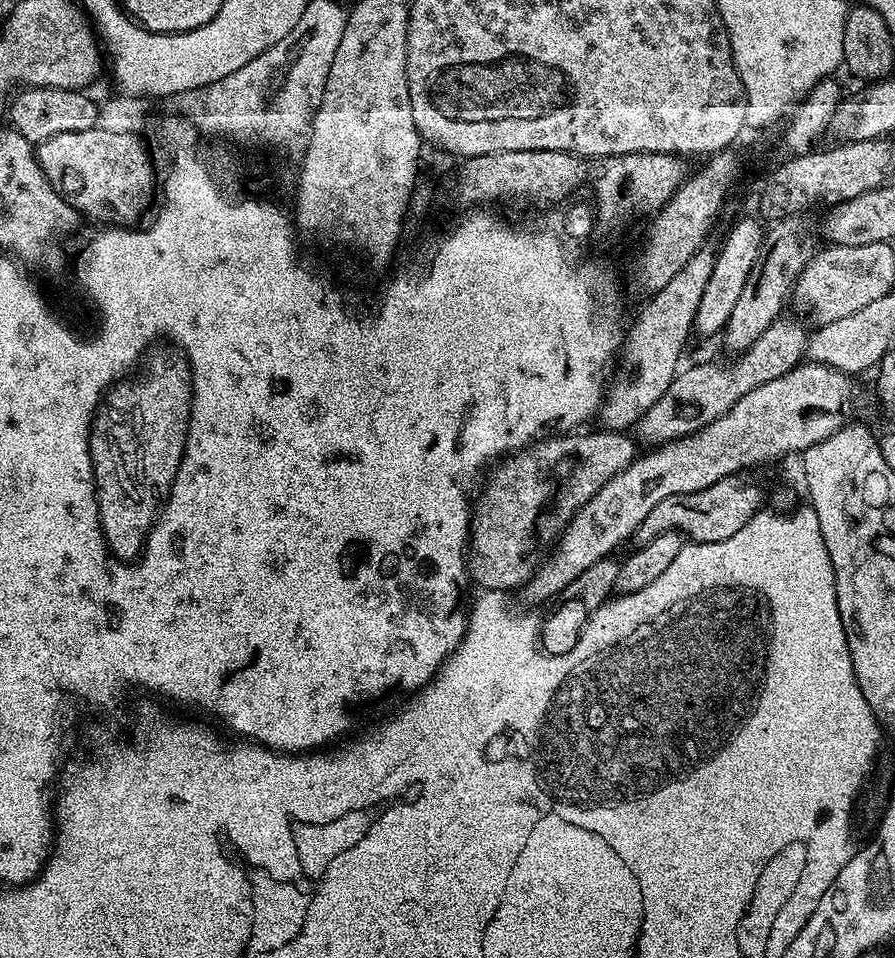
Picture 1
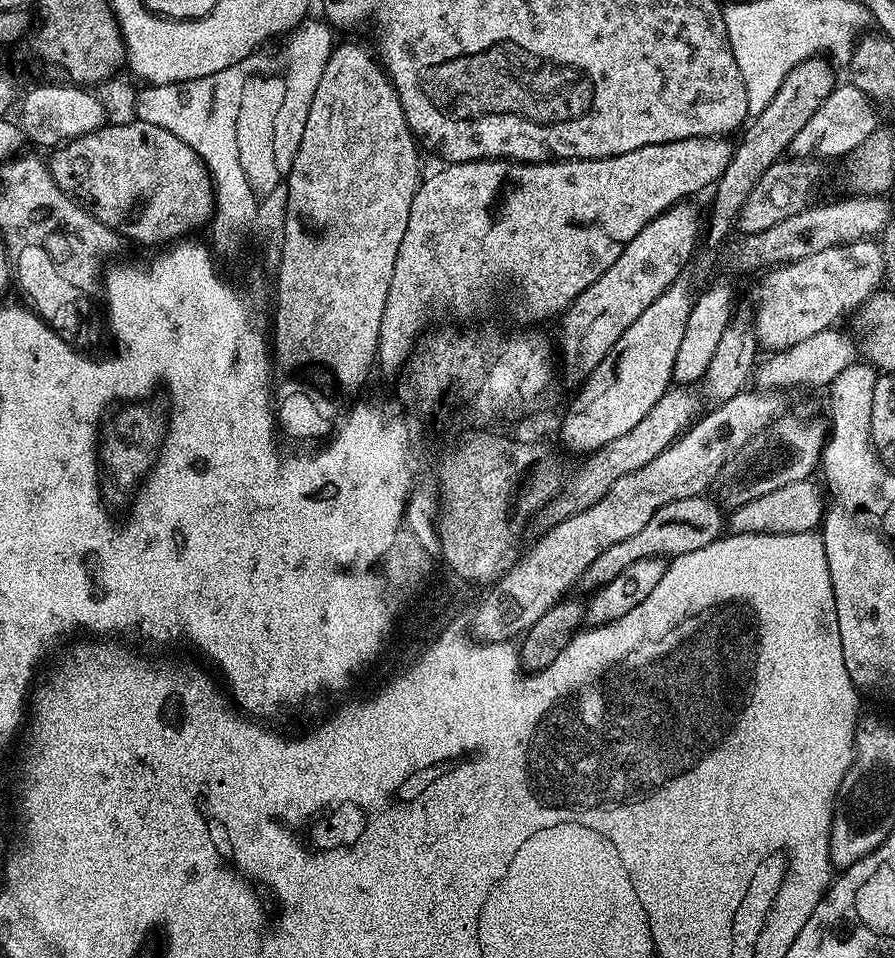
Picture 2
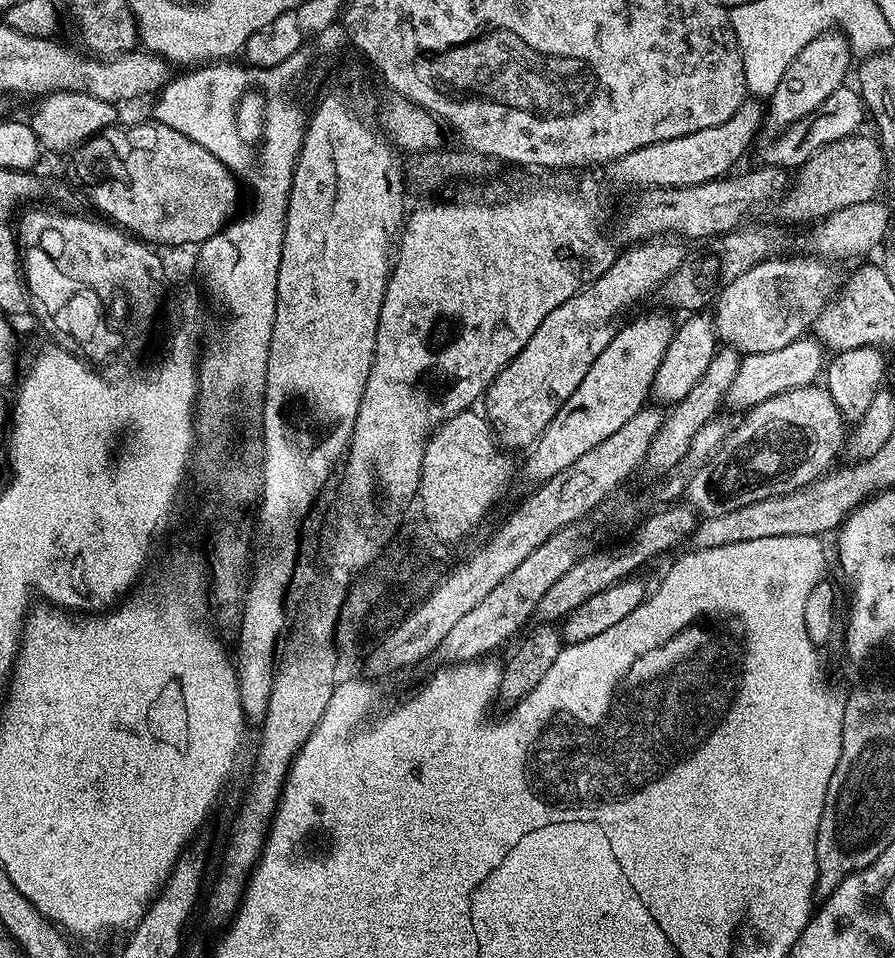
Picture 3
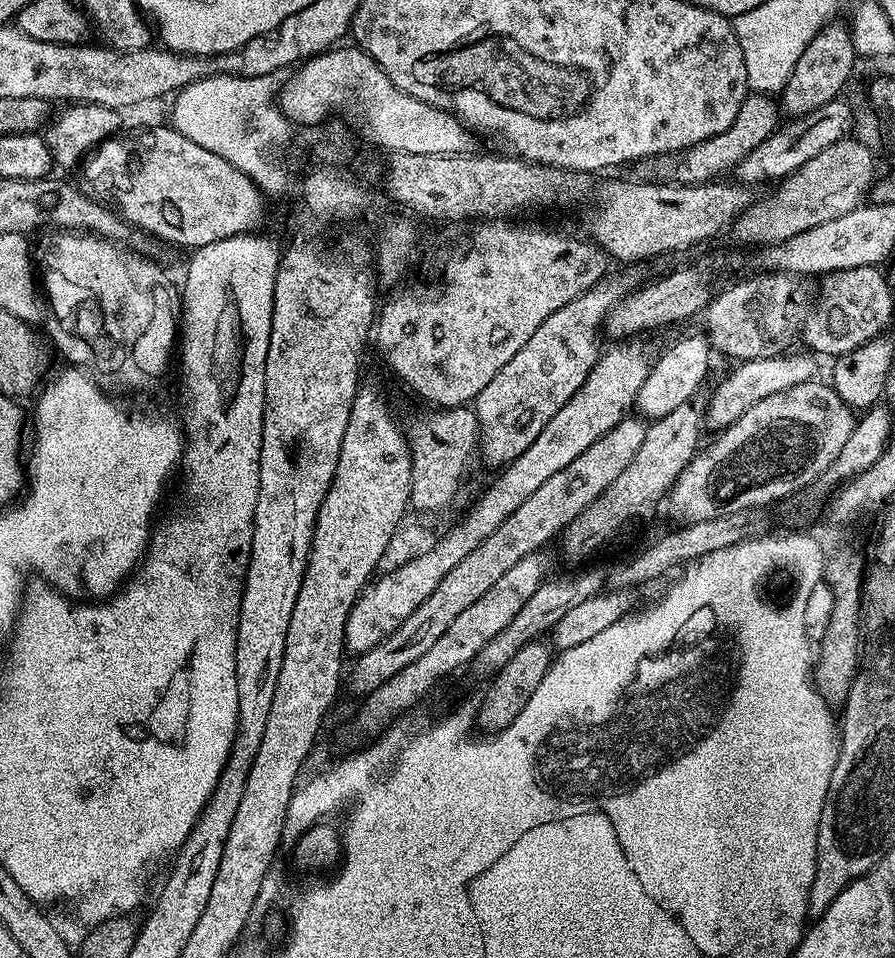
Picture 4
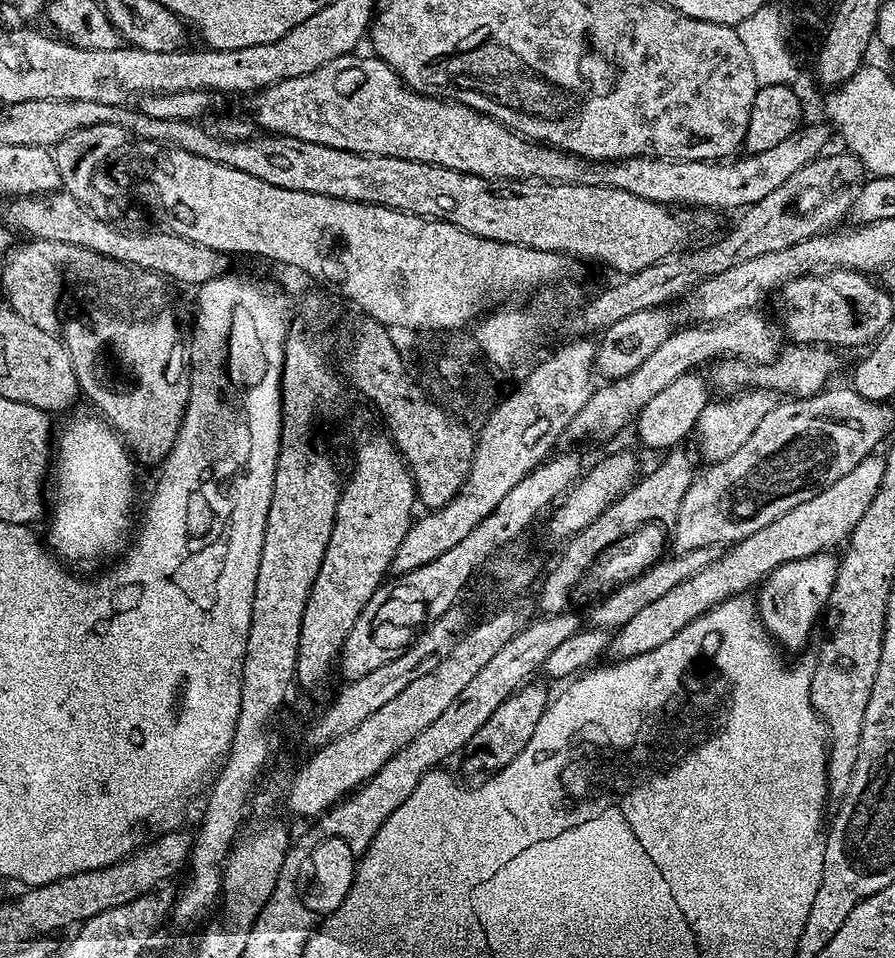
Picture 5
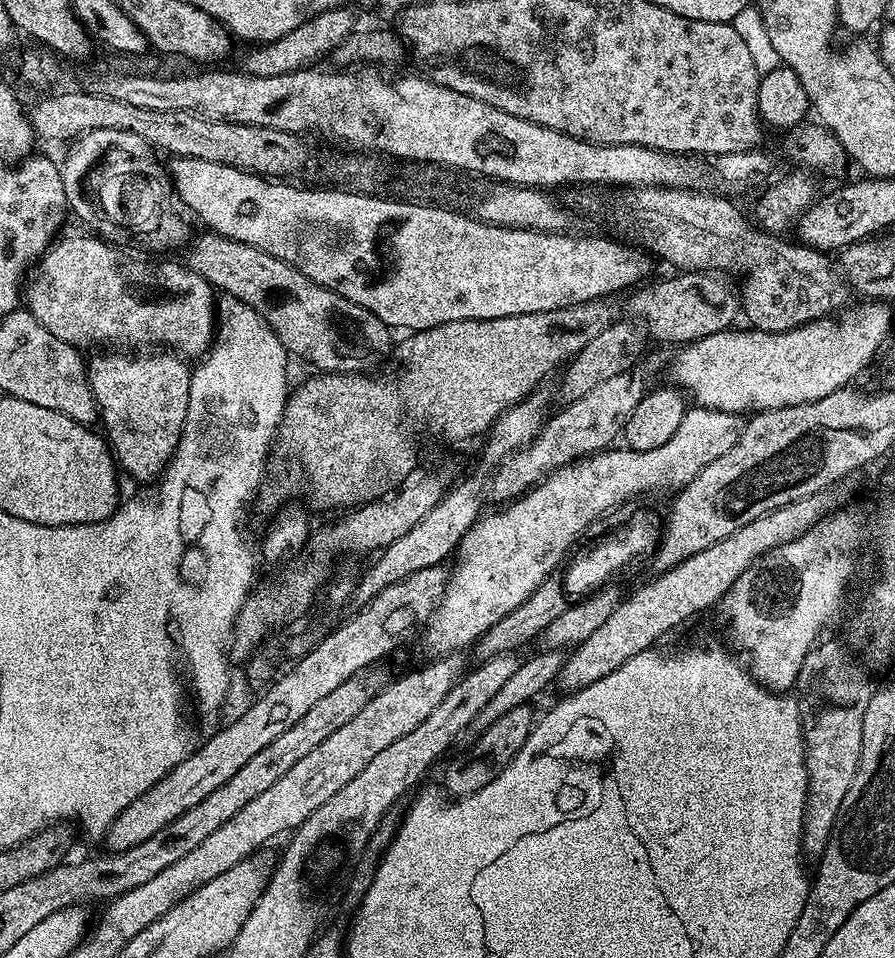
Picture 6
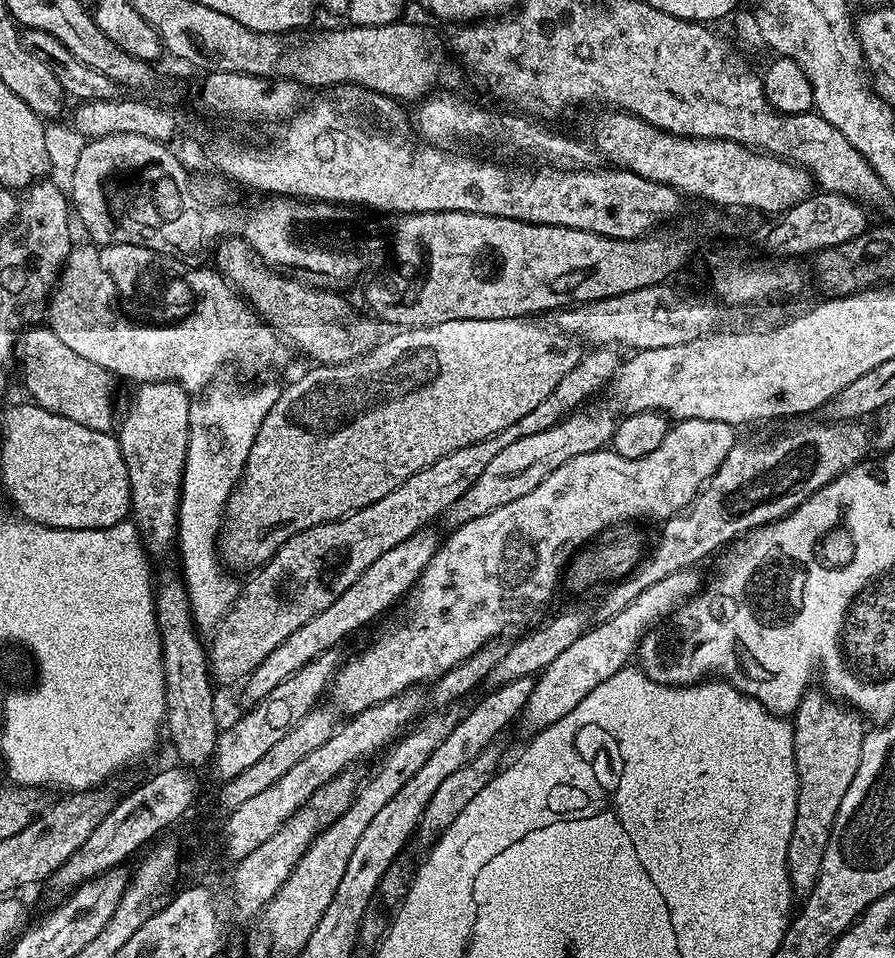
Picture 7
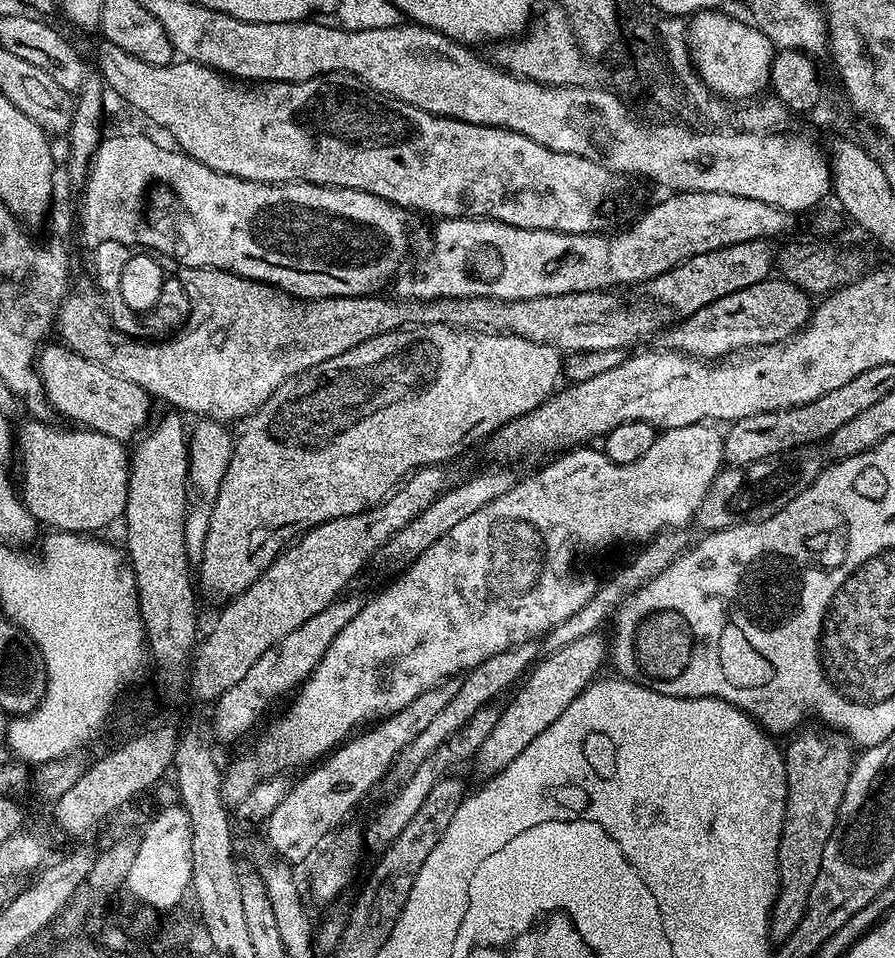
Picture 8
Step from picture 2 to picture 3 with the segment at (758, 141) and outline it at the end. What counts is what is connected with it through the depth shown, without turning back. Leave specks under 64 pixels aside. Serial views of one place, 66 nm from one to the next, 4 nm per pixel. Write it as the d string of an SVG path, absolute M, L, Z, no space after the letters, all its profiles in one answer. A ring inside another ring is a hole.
M838 30L824 32L808 42L787 67L782 80L768 98L762 130L770 138L780 136L797 121L811 115L828 96L845 85L852 65L851 48L847 37ZM849 70L849 72L848 72Z

